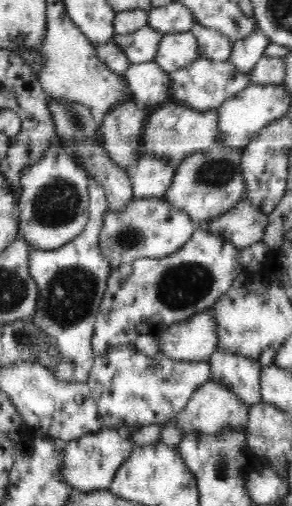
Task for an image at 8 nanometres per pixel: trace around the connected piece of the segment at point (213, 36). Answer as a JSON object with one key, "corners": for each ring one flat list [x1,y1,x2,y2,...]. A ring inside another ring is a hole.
{"corners":[[198,23,190,31,198,39,200,57,212,61,229,61,232,56,233,44,228,37]]}

